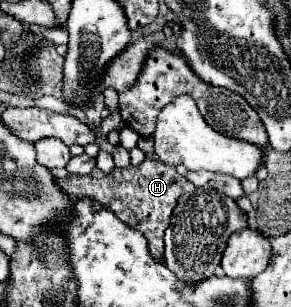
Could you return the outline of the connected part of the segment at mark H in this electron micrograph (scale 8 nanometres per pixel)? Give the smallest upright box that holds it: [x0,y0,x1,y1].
[57,160,195,260]

